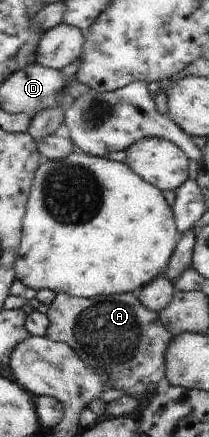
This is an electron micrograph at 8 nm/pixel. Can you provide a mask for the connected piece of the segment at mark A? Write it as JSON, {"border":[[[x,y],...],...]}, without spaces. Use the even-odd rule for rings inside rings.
{"border":[[[57,293],[47,310],[50,340],[70,345],[90,368],[106,376],[108,390],[120,389],[140,401],[152,396],[164,381],[164,358],[171,334],[157,313],[141,304],[132,293],[96,295],[92,298]]]}

